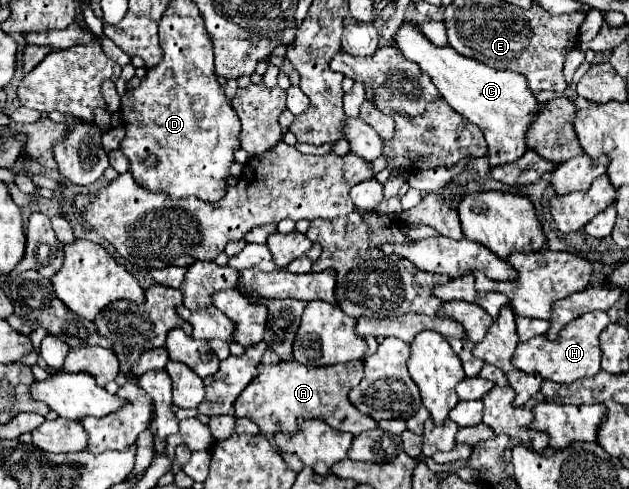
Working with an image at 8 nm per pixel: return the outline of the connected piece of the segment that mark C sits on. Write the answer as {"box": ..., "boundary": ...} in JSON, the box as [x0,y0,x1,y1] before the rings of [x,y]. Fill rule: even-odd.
{"box":[394,23,540,167],"boundary":[[[402,23],[394,35],[394,41],[402,55],[410,61],[416,61],[432,79],[440,97],[484,133],[488,143],[488,161],[492,167],[512,163],[526,153],[526,131],[534,121],[540,103],[528,89],[528,83],[522,75],[490,69],[480,61],[456,53],[450,45],[438,47],[428,43],[426,35],[418,31],[416,23]]]}

